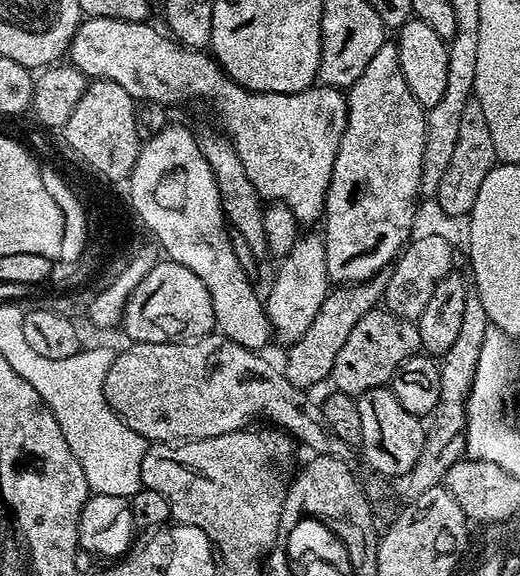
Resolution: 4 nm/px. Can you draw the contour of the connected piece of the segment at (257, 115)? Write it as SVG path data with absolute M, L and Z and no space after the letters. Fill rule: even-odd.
M98 16L82 19L71 45L73 67L86 78L119 82L119 86L123 86L123 90L127 90L127 94L131 94L137 102L172 106L176 100L191 99L213 104L218 120L225 127L224 135L231 141L239 162L243 162L243 170L247 170L247 178L251 178L251 186L255 186L262 201L291 202L291 206L295 206L295 218L302 225L312 220L320 221L325 211L325 195L333 177L337 151L345 133L349 113L346 93L340 88L328 86L314 86L295 94L252 92L236 84L208 51L178 44L160 27L152 28L151 25L139 20L112 20Z

